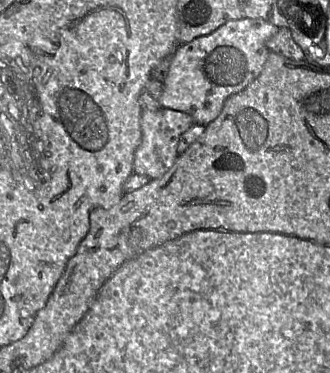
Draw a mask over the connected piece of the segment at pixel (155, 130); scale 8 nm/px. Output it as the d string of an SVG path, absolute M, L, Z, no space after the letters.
M160 108L157 111L142 110L140 124L142 139L134 154L133 174L145 175L150 179L160 178L175 163L179 155L179 139L194 124L193 119L184 112Z

